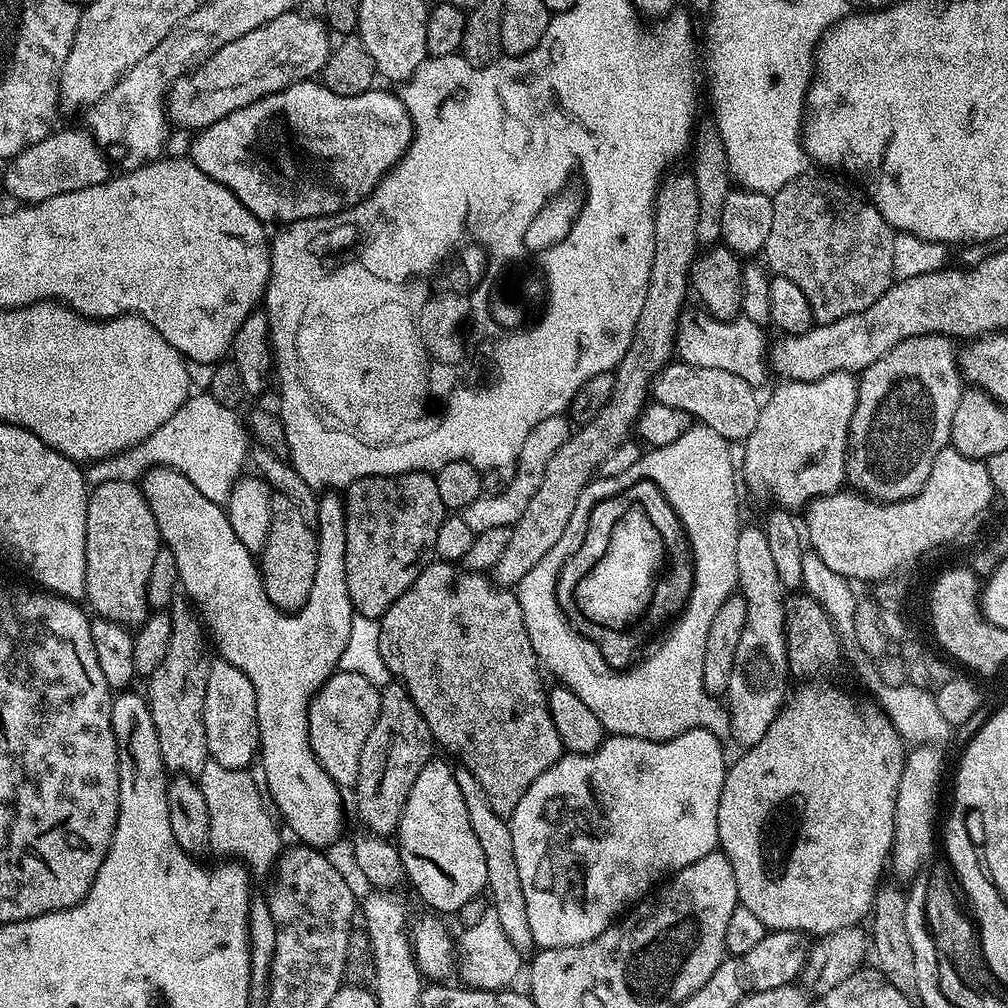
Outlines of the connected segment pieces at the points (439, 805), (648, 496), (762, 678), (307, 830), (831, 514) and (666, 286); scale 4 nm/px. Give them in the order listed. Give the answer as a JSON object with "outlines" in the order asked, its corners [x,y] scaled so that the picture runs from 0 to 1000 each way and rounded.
{"outlines":[[[[430,752],[423,756],[423,760],[419,760],[419,768],[415,768],[411,780],[407,784],[407,788],[403,792],[403,800],[399,804],[399,812],[397,813],[397,819],[395,822],[395,840],[397,843],[397,850],[401,856],[401,867],[404,876],[410,877],[413,880],[413,885],[426,897],[428,904],[433,907],[441,907],[440,905],[448,905],[448,907],[455,906],[458,899],[462,899],[462,895],[466,895],[466,891],[477,888],[483,882],[482,875],[482,851],[478,847],[478,838],[474,836],[474,830],[470,828],[470,823],[466,819],[466,812],[462,808],[462,796],[458,796],[458,787],[454,784],[454,776],[450,776],[450,762],[449,759],[444,759],[443,753],[436,754]]],[[[634,476],[631,480],[626,480],[624,484],[619,485],[614,491],[601,494],[589,502],[589,506],[585,510],[585,518],[581,522],[581,530],[577,534],[577,542],[573,542],[573,546],[563,555],[562,562],[556,566],[556,576],[552,579],[552,592],[559,607],[567,607],[567,612],[563,616],[566,617],[567,622],[572,627],[576,627],[578,631],[582,627],[587,627],[587,634],[590,631],[595,631],[593,645],[597,649],[597,653],[603,658],[604,663],[612,665],[622,664],[632,654],[631,642],[633,642],[633,636],[631,631],[629,629],[618,631],[606,626],[599,627],[599,623],[591,623],[589,618],[583,619],[583,615],[579,615],[579,611],[575,611],[575,607],[571,607],[571,599],[567,599],[566,586],[568,579],[571,579],[571,575],[578,570],[579,564],[583,563],[583,561],[587,560],[588,555],[594,554],[595,549],[598,548],[599,534],[603,530],[602,522],[603,519],[607,518],[606,509],[618,508],[620,498],[623,496],[635,496],[640,504],[643,504],[646,512],[650,515],[650,520],[655,523],[658,537],[663,540],[663,545],[667,547],[664,554],[666,560],[660,563],[659,567],[659,580],[651,586],[650,592],[652,595],[645,600],[643,623],[649,625],[653,622],[658,617],[659,610],[662,607],[667,607],[666,609],[674,608],[677,603],[676,596],[686,589],[688,582],[688,553],[683,543],[683,532],[676,525],[673,510],[667,505],[665,498],[657,490],[657,486],[653,486],[651,480],[646,480],[644,476]]],[[[735,523],[731,527],[730,573],[733,590],[737,591],[740,597],[740,621],[736,621],[736,633],[732,637],[732,645],[728,648],[728,661],[724,664],[724,681],[720,688],[720,701],[726,721],[725,733],[730,733],[735,738],[735,743],[741,744],[747,742],[752,736],[756,736],[756,728],[760,728],[760,724],[764,724],[764,716],[768,716],[768,712],[780,697],[780,688],[783,686],[781,675],[784,675],[782,638],[778,628],[780,584],[772,573],[771,563],[768,562],[757,523]]],[[[160,462],[147,465],[138,482],[153,510],[160,537],[177,558],[182,586],[187,586],[186,594],[196,604],[213,646],[214,643],[218,646],[215,647],[217,654],[228,657],[228,661],[236,661],[236,665],[248,673],[248,681],[252,681],[254,711],[258,717],[256,758],[262,761],[262,774],[266,777],[264,786],[268,794],[270,789],[278,805],[277,813],[286,816],[287,823],[298,832],[295,834],[299,838],[324,842],[324,837],[331,836],[341,821],[341,798],[337,795],[339,783],[329,775],[327,768],[323,768],[323,764],[319,764],[315,752],[310,747],[306,731],[306,701],[313,686],[334,666],[339,645],[343,645],[343,637],[347,637],[351,604],[347,597],[347,585],[343,585],[343,510],[340,491],[333,486],[322,487],[312,501],[312,581],[298,606],[287,609],[266,597],[252,549],[236,538],[236,530],[232,530],[228,522],[225,507],[219,501],[208,498],[208,494],[204,494],[204,490],[200,490],[200,486],[196,486],[188,474],[177,466]]],[[[941,442],[934,446],[931,454],[927,454],[923,474],[910,492],[878,500],[872,496],[863,496],[848,486],[824,488],[822,492],[813,492],[811,496],[801,501],[796,520],[800,525],[800,536],[804,544],[823,562],[824,565],[844,577],[850,575],[872,577],[889,569],[897,561],[904,561],[909,556],[908,552],[913,552],[916,548],[946,535],[983,496],[986,496],[986,489],[979,459],[958,454],[950,450],[948,444]]],[[[671,171],[660,174],[655,180],[655,186],[651,188],[651,211],[649,212],[649,260],[645,264],[645,280],[641,288],[641,300],[637,300],[637,312],[633,312],[633,319],[629,327],[629,335],[621,347],[621,351],[610,362],[609,391],[597,407],[585,419],[574,422],[564,432],[563,438],[542,458],[542,470],[538,470],[534,486],[530,486],[530,494],[526,494],[522,506],[518,506],[518,514],[507,523],[508,533],[506,542],[502,542],[498,554],[494,554],[494,562],[490,562],[486,568],[497,583],[511,584],[512,580],[538,558],[538,554],[558,534],[562,521],[565,519],[565,510],[569,510],[569,502],[573,502],[573,490],[583,481],[584,476],[592,471],[597,454],[613,446],[613,442],[624,436],[628,428],[631,416],[639,402],[644,400],[647,376],[668,356],[671,347],[671,324],[675,322],[675,314],[680,309],[679,297],[685,294],[685,271],[687,259],[692,253],[692,188],[688,185],[688,177],[682,171]]]]}

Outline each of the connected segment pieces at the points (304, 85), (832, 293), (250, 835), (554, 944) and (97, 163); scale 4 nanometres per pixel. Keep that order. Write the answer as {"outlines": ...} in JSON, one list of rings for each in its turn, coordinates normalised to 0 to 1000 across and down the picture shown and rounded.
{"outlines":[[[[309,78],[284,85],[284,89],[276,89],[264,97],[256,97],[256,101],[248,101],[248,105],[240,105],[240,109],[232,109],[232,113],[224,113],[224,117],[212,121],[206,127],[197,128],[191,135],[194,136],[190,139],[188,158],[190,162],[196,165],[196,169],[200,169],[200,173],[212,177],[212,181],[227,187],[238,197],[240,204],[244,204],[244,208],[248,208],[248,212],[255,214],[263,223],[281,224],[298,217],[331,212],[367,193],[372,188],[374,181],[400,157],[401,150],[407,145],[409,118],[400,99],[392,90],[376,91],[376,89],[370,89],[350,95],[340,95],[339,93],[331,93],[331,89],[324,87],[320,81]]],[[[799,173],[785,179],[776,188],[767,191],[767,221],[756,254],[762,257],[761,265],[769,273],[784,276],[784,280],[788,280],[788,284],[800,292],[807,318],[810,321],[822,321],[867,304],[867,300],[871,300],[871,296],[875,296],[875,292],[885,285],[887,238],[890,231],[864,199],[851,196],[841,185],[827,183],[824,176],[806,174]]],[[[209,753],[204,756],[204,760],[200,760],[200,768],[196,772],[196,777],[200,788],[204,791],[204,800],[208,804],[209,844],[215,845],[218,848],[215,850],[218,851],[233,851],[250,863],[254,860],[269,862],[280,844],[278,825],[274,822],[275,814],[272,812],[270,814],[262,800],[263,791],[260,789],[259,781],[257,784],[248,767],[249,765],[241,762],[225,762]]],[[[695,722],[685,724],[667,734],[638,734],[628,730],[604,729],[593,740],[593,744],[581,748],[561,748],[542,768],[538,768],[518,788],[514,800],[508,806],[506,816],[510,831],[510,851],[514,854],[514,871],[518,871],[518,887],[522,887],[522,911],[526,911],[526,927],[533,941],[561,940],[585,935],[597,927],[609,914],[620,908],[632,895],[640,892],[658,874],[675,865],[681,859],[700,851],[700,847],[711,844],[712,792],[716,788],[720,753],[715,731]]],[[[53,130],[42,141],[22,149],[13,155],[4,171],[4,187],[25,203],[40,202],[46,196],[65,192],[73,188],[85,188],[89,185],[104,183],[109,177],[107,159],[102,155],[100,144],[86,130]]]]}

